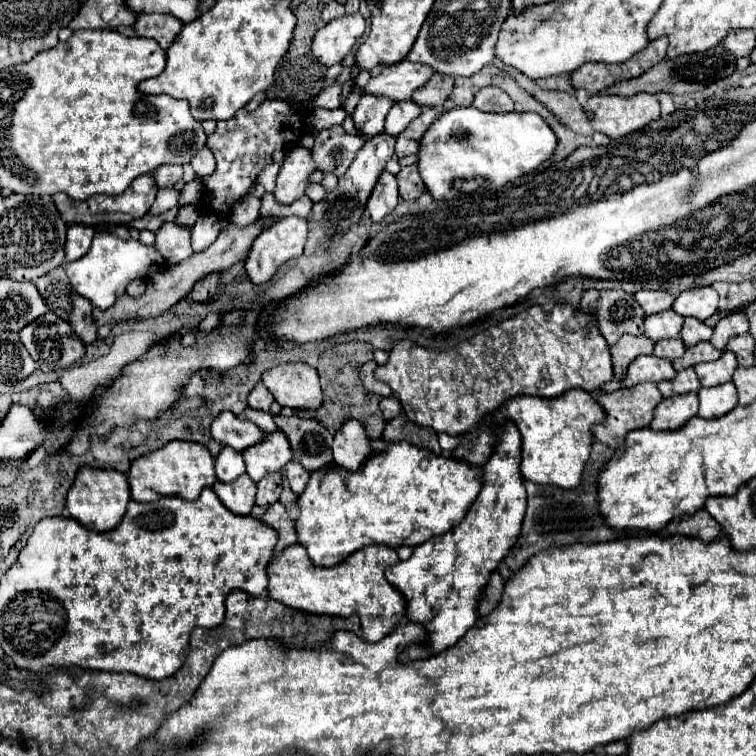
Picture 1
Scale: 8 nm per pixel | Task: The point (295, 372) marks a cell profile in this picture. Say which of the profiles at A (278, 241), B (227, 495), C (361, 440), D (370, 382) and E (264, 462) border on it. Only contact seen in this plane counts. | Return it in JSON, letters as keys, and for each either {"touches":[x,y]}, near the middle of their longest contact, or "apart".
{"A":"apart","B":"apart","C":"apart","D":"apart","E":"apart"}

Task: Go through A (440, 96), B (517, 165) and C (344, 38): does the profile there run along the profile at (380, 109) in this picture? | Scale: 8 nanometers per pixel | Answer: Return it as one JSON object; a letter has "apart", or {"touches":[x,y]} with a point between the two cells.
{"A":"apart","B":"apart","C":"apart"}

